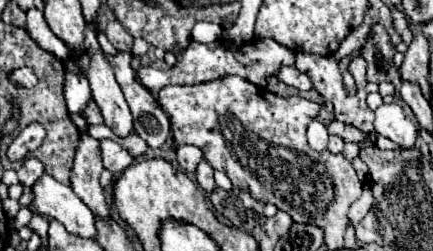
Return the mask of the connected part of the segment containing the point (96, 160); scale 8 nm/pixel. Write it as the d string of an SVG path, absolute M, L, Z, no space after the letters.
M88 133L80 137L72 173L70 173L70 187L72 191L92 209L92 213L100 219L110 219L110 207L106 205L102 185L98 183L100 173L104 171L102 157L98 153L100 141L92 139Z

